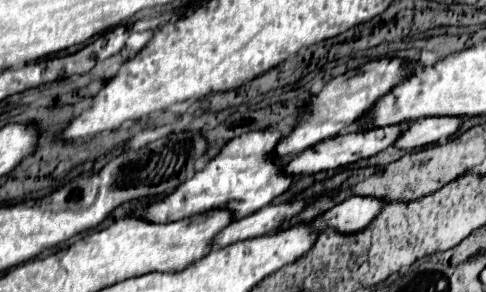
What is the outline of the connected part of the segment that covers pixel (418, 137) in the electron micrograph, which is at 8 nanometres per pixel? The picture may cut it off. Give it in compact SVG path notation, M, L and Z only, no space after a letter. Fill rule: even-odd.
M428 118L428 120L416 120L408 128L400 132L400 136L394 142L394 148L410 150L410 148L422 148L434 142L440 142L448 136L452 136L460 126L458 118Z

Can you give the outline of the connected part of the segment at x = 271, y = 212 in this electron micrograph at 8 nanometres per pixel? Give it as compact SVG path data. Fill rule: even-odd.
M296 200L290 204L268 204L268 206L260 208L258 212L254 212L252 216L230 222L228 228L224 228L224 232L220 230L220 234L216 234L216 238L212 240L212 246L222 248L228 244L246 240L246 238L272 234L274 230L280 228L280 224L288 224L288 220L296 212L300 212L300 208L304 204L306 204L304 200Z

